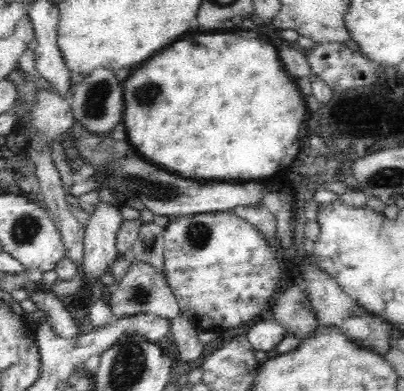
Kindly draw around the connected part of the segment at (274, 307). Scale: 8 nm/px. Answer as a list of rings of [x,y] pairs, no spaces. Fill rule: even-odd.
[[[298,286],[276,295],[270,308],[274,320],[298,340],[310,338],[319,328],[316,312],[306,292]]]

